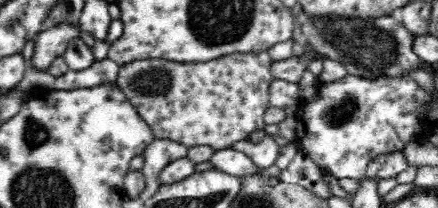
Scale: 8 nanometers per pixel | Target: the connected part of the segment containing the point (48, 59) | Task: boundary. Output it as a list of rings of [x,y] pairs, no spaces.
[[[69,22],[58,23],[57,26],[40,32],[35,39],[35,49],[31,59],[33,68],[47,71],[57,57],[65,54],[70,41],[80,38],[80,32],[80,28]]]

